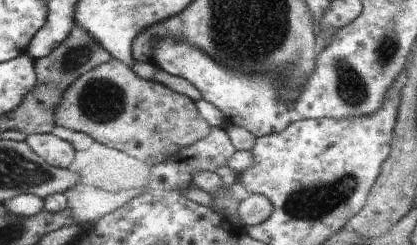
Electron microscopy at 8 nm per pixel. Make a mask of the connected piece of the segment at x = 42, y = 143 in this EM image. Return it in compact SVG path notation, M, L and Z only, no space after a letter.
M33 134L25 139L27 145L48 164L57 168L67 168L75 159L75 148L71 143L51 134Z

